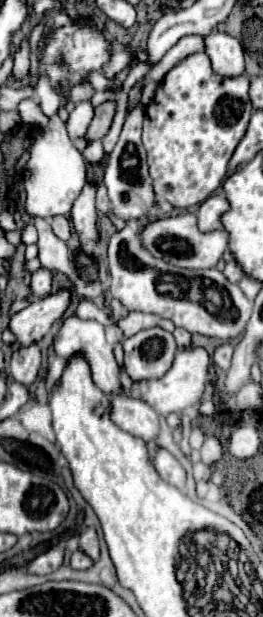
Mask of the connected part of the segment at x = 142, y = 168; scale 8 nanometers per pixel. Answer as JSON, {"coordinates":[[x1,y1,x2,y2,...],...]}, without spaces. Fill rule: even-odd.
{"coordinates":[[136,104,130,108,122,134,114,146,114,150,108,154,108,164,104,170,104,186,108,188,110,208,112,212,122,220,138,220,148,214,148,210,154,206,154,192,152,192,152,180,148,174,146,164,146,150,142,146,140,134,142,134,142,120,144,120,144,108,142,104]]}

